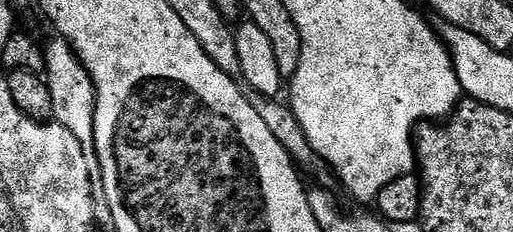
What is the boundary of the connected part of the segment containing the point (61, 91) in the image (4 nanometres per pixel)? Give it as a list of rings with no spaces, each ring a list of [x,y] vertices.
[[[53,38],[45,48],[45,66],[47,69],[47,83],[53,103],[53,120],[62,124],[79,141],[83,150],[83,158],[87,165],[87,174],[93,185],[101,183],[101,167],[95,146],[95,106],[97,105],[97,91],[93,80],[82,66],[73,47],[66,40]]]

